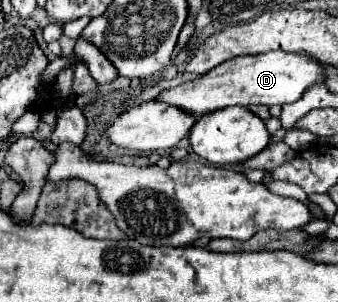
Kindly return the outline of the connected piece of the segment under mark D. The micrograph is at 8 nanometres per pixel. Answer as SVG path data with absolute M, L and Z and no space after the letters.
M262 53L254 57L236 57L230 61L224 61L224 65L218 65L216 69L210 69L198 79L186 81L178 87L164 89L156 97L156 101L178 107L186 113L192 113L196 117L218 111L230 105L250 107L250 105L286 105L294 103L302 97L302 93L322 79L322 65L316 61L310 61L302 53Z

